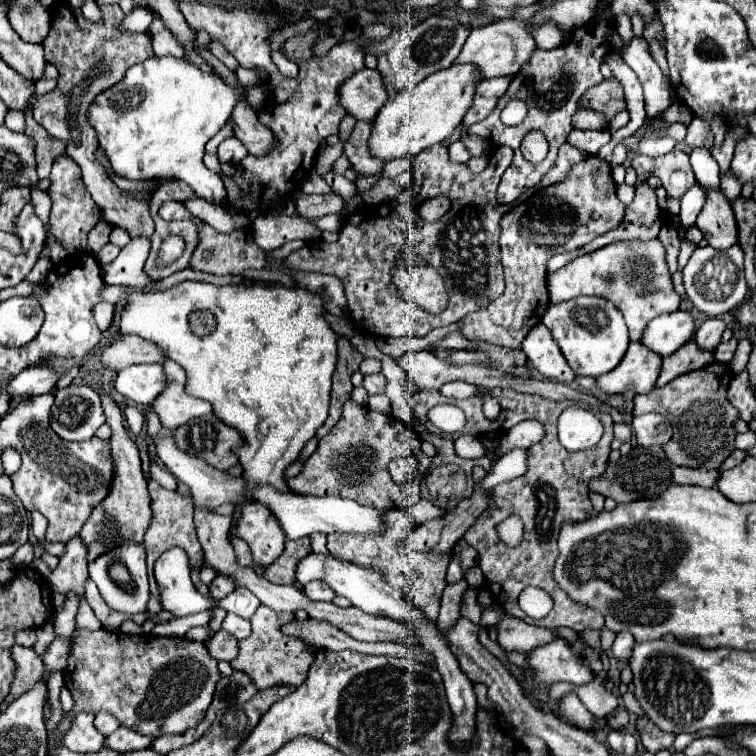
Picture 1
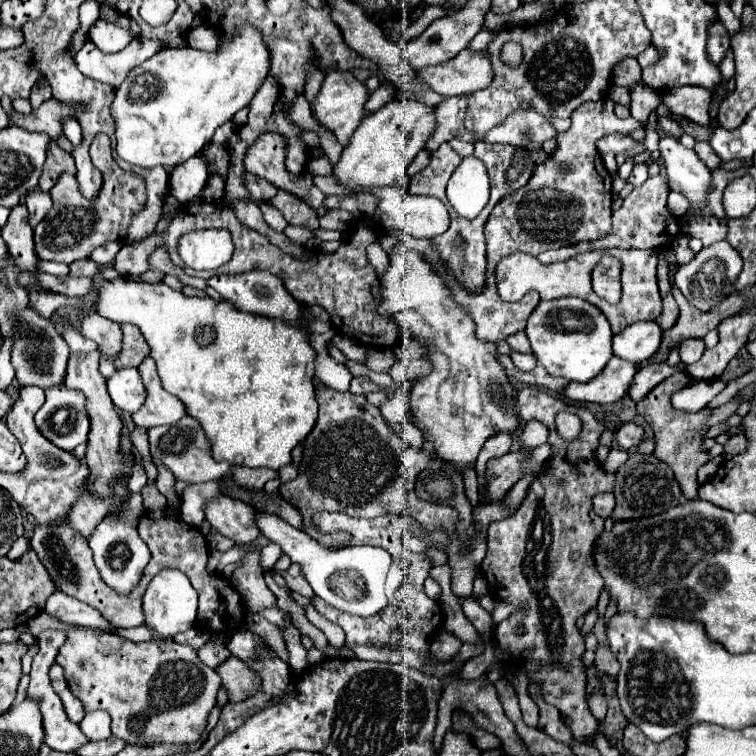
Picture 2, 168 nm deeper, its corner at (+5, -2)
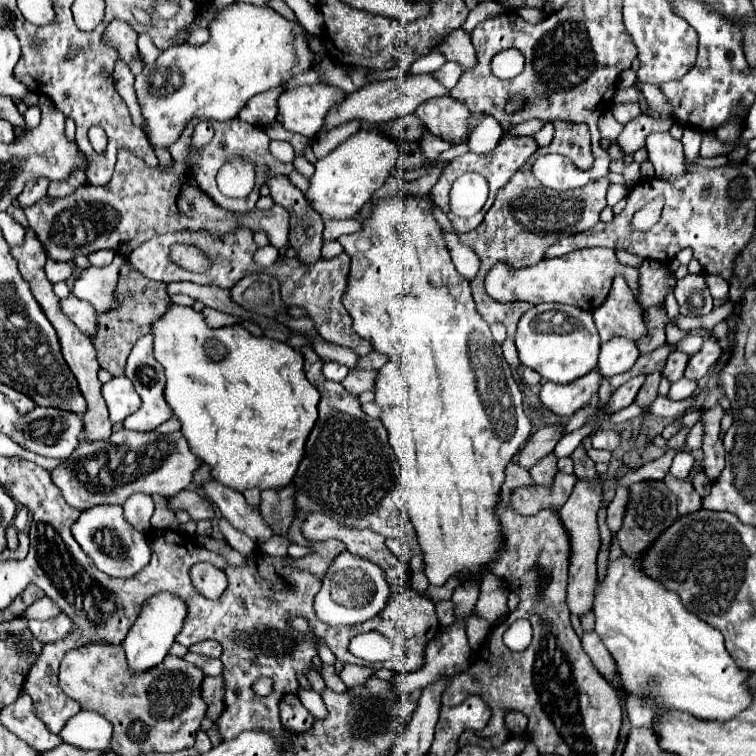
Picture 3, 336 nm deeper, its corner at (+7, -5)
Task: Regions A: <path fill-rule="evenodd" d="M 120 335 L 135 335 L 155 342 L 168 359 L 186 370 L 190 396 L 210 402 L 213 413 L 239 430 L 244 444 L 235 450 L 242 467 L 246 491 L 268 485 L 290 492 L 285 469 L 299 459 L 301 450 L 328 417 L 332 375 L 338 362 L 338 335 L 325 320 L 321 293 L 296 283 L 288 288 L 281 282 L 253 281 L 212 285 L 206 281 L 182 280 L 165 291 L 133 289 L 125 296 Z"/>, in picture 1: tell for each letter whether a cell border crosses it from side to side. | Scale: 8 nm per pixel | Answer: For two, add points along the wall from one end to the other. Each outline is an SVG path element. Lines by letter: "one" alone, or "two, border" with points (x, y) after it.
A: one

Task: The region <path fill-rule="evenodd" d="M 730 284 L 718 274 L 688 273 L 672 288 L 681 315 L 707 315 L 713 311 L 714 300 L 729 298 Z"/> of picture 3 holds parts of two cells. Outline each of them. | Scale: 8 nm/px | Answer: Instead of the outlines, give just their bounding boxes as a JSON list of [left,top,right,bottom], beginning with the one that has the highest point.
[[672,272,713,315],[705,272,730,300]]

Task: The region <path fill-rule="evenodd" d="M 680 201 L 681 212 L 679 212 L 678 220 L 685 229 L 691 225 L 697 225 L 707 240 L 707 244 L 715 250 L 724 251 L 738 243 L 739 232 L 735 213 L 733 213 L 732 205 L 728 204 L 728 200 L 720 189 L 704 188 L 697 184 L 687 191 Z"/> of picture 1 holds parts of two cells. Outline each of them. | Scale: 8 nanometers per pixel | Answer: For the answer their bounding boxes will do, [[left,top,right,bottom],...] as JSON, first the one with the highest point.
[[678,184,706,229],[694,189,739,251]]

